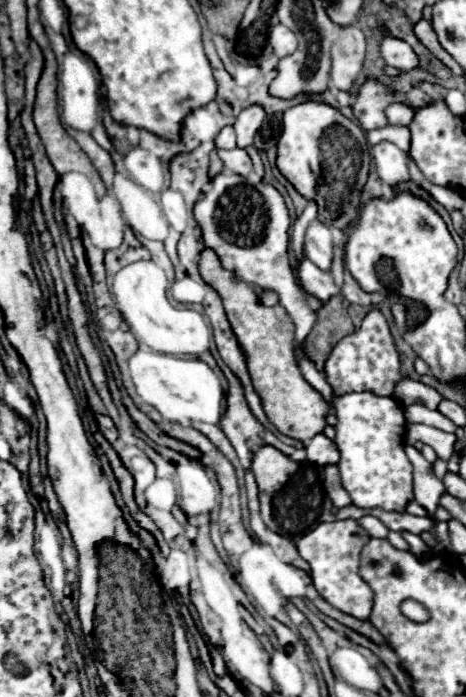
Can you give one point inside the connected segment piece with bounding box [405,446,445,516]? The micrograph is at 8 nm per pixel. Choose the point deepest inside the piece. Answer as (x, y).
(428, 488)

